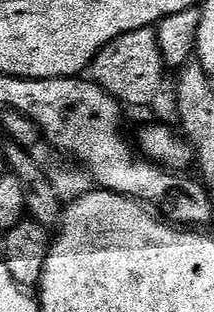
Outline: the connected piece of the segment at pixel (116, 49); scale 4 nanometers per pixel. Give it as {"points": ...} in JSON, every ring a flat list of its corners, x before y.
{"points":[[153,27,127,31,127,35,119,35,119,39,107,43,107,47,100,49,91,66,92,80,114,101,125,107,151,104,161,93,165,73,167,74,167,66,159,51,157,30]]}

